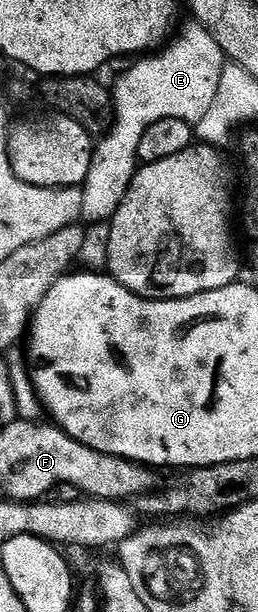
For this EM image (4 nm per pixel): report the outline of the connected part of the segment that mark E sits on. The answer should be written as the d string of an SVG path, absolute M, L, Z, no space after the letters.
M188 21L163 49L140 57L112 91L116 121L111 131L95 144L90 155L86 181L82 184L82 219L85 224L108 223L132 184L138 170L142 133L154 121L177 119L198 124L210 110L218 92L219 75L226 64L222 49L201 23Z

